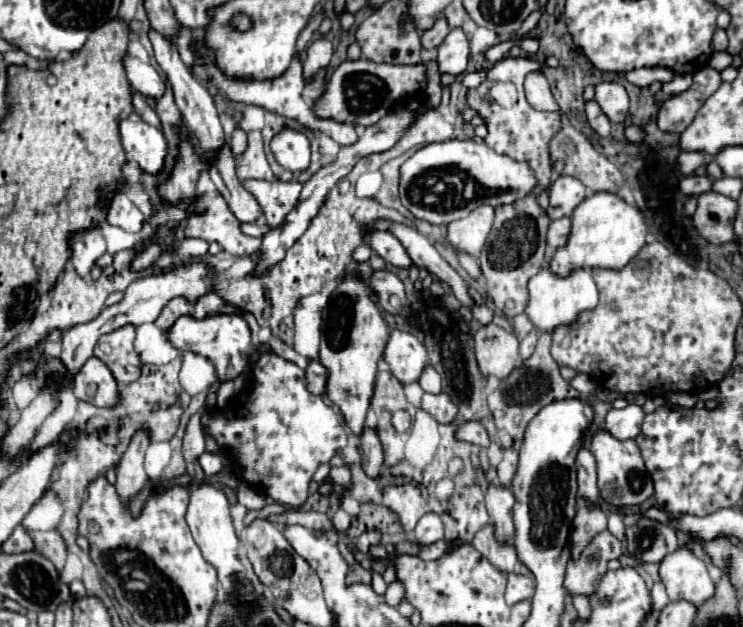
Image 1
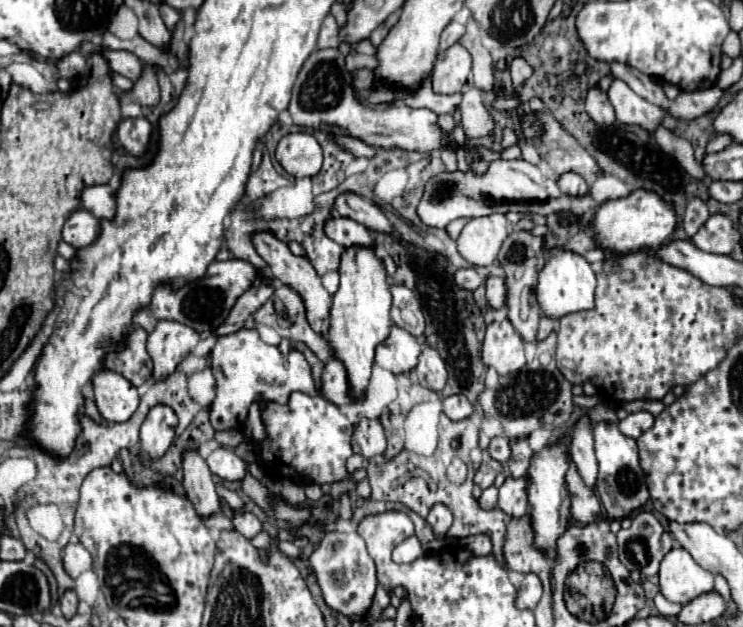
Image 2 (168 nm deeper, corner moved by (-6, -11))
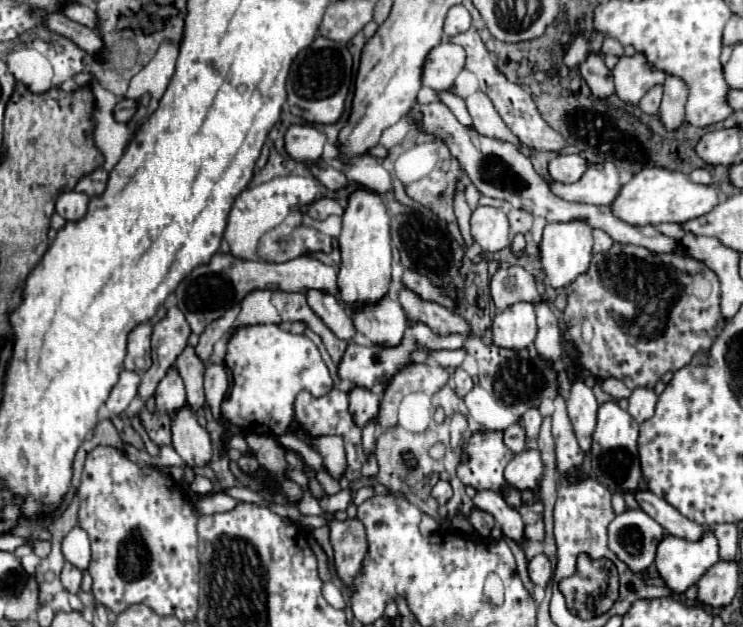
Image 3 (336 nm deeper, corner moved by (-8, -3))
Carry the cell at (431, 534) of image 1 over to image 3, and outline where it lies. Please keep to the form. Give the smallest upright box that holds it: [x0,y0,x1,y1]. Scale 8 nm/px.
[431,481,453,505]

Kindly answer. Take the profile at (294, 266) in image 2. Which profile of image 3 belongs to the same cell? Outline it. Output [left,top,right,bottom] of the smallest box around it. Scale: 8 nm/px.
[307,291,357,341]

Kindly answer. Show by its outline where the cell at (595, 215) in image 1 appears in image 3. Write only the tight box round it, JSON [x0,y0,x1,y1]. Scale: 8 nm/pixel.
[611,167,719,225]

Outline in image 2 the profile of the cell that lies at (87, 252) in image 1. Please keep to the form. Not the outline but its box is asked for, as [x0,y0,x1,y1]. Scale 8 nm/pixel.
[63,209,101,249]

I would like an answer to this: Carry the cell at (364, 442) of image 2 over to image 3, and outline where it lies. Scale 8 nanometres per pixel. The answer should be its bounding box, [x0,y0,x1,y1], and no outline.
[349,387,379,427]

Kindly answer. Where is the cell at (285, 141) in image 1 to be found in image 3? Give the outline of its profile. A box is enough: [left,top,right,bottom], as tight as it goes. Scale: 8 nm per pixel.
[285,125,327,161]

